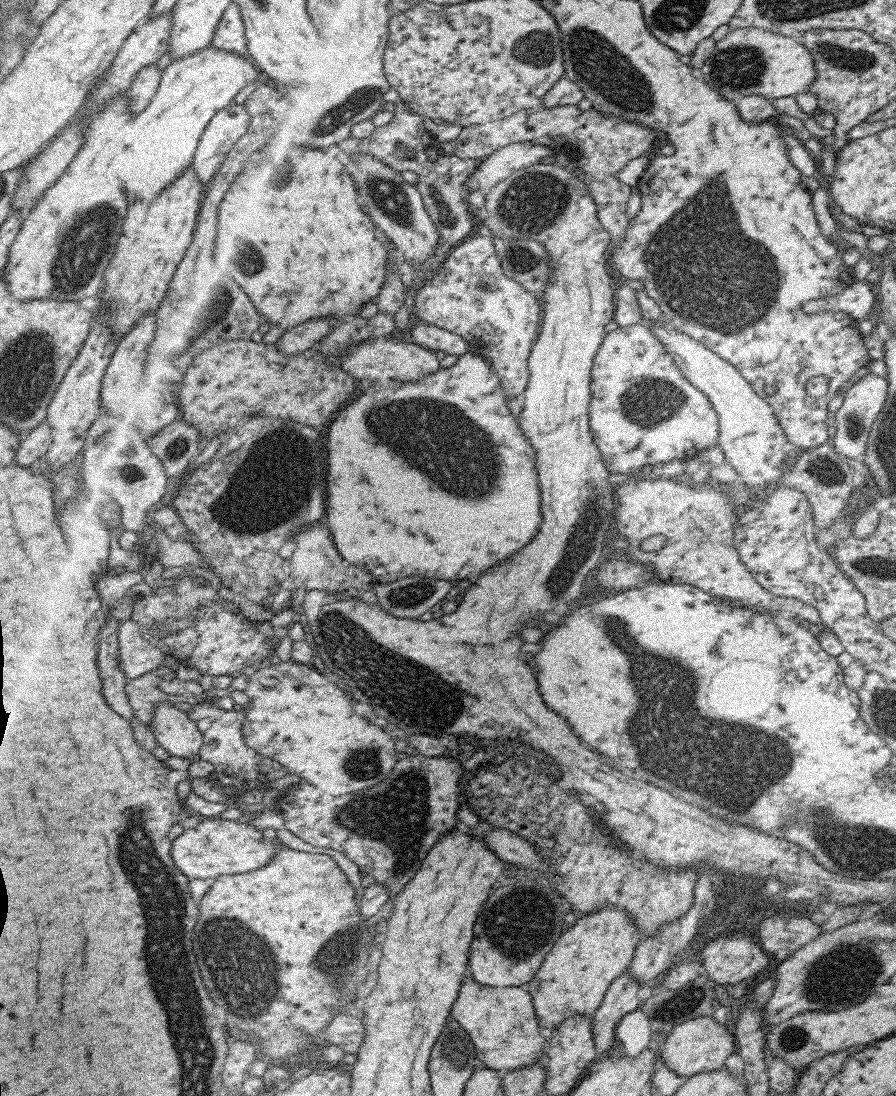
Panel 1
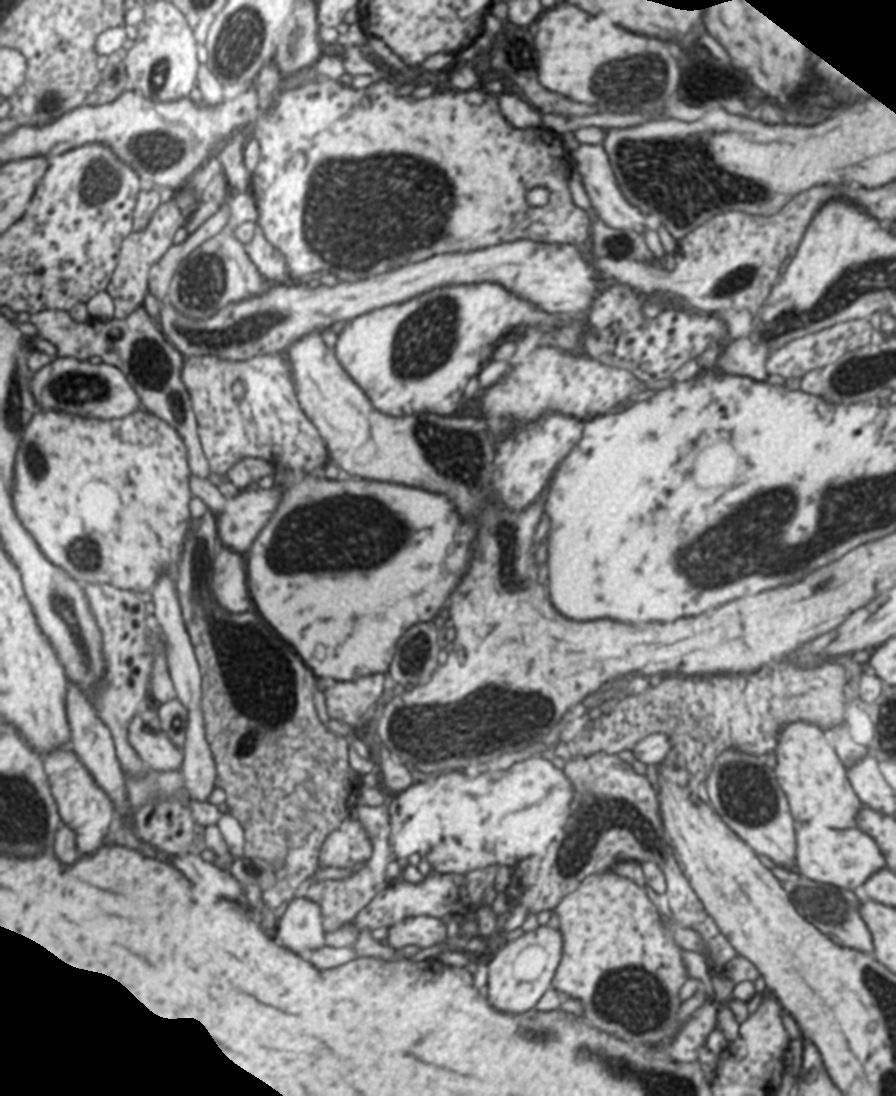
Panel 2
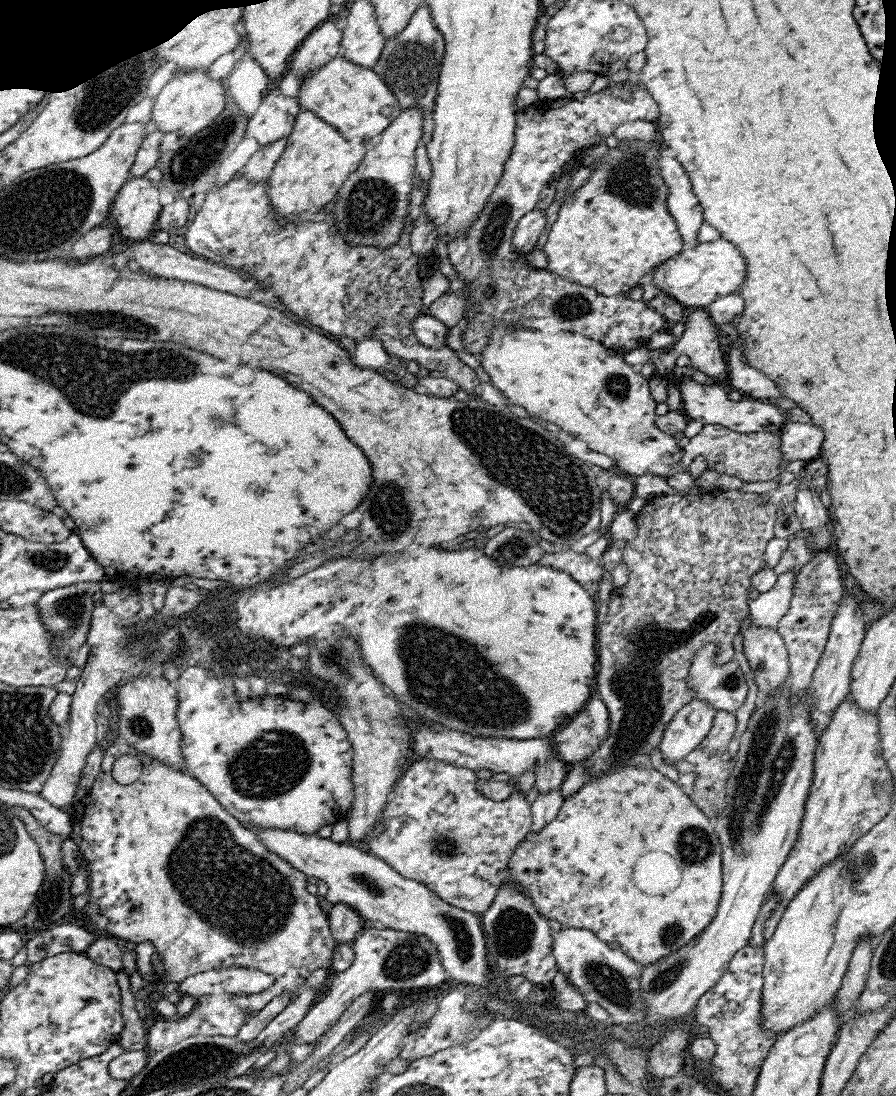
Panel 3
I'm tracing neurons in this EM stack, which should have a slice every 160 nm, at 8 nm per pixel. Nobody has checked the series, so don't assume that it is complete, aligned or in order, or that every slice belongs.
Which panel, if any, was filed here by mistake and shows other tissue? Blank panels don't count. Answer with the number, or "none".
none

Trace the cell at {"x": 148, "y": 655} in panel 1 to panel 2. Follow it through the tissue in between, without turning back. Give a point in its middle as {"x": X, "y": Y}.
{"x": 300, "y": 928}

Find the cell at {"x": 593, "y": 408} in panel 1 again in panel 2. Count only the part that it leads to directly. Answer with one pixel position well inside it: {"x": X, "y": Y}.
{"x": 425, "y": 353}

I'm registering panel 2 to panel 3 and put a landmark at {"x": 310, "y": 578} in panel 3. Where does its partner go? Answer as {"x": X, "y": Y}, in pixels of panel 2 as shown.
{"x": 535, "y": 483}

